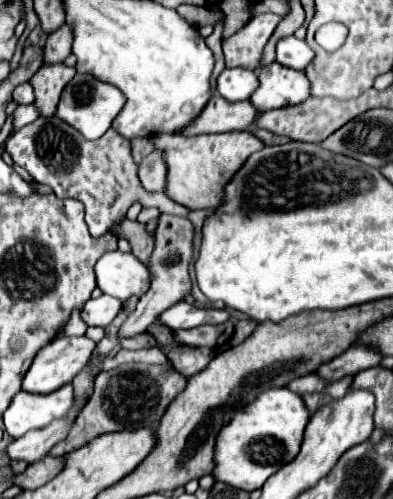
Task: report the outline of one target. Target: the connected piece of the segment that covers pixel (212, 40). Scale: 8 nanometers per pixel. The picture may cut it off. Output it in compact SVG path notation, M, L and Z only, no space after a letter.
M219 21L219 23L215 23L215 27L213 27L213 33L205 39L205 43L207 43L207 47L213 51L213 56L215 59L215 65L213 69L213 73L211 75L211 86L213 92L216 89L216 80L217 77L221 74L223 69L225 69L225 60L224 54L222 50L222 39L223 35L223 21Z

